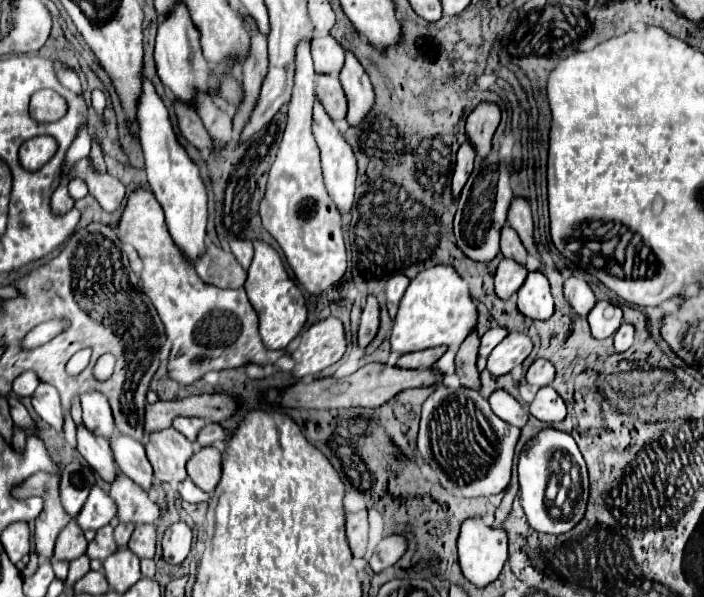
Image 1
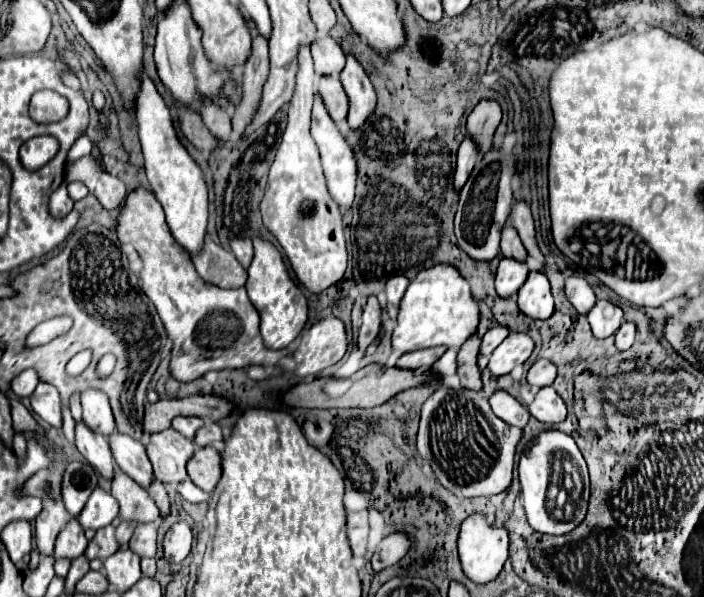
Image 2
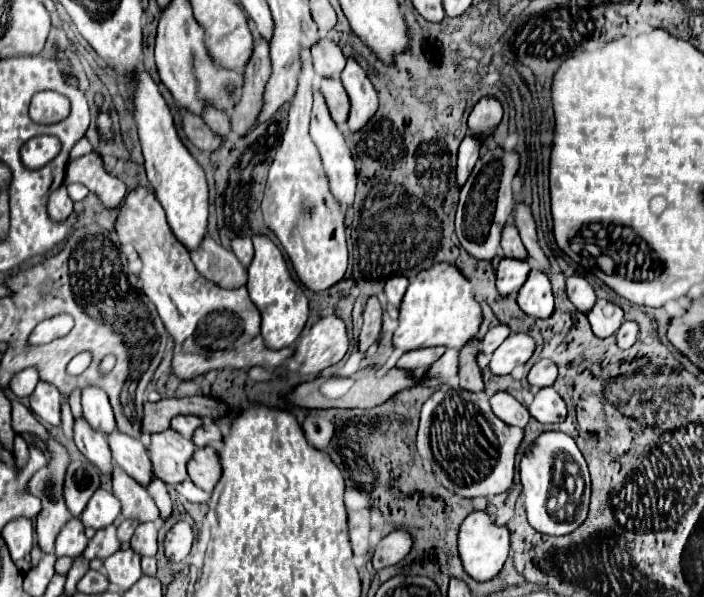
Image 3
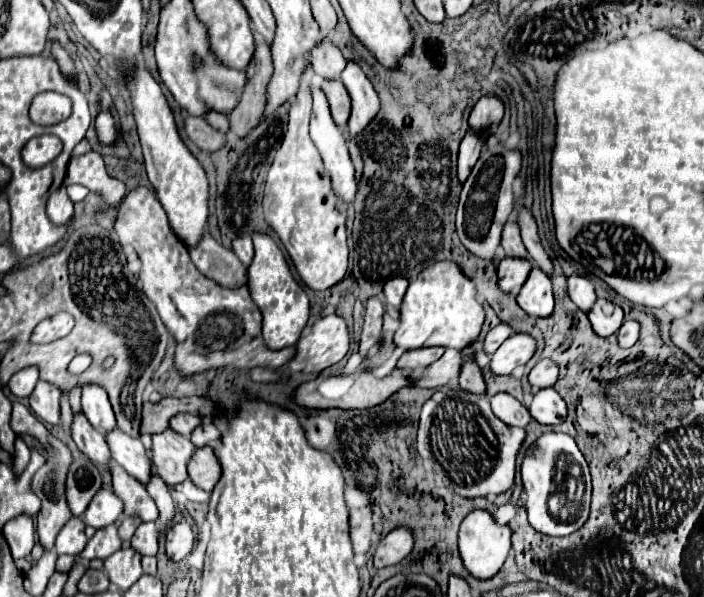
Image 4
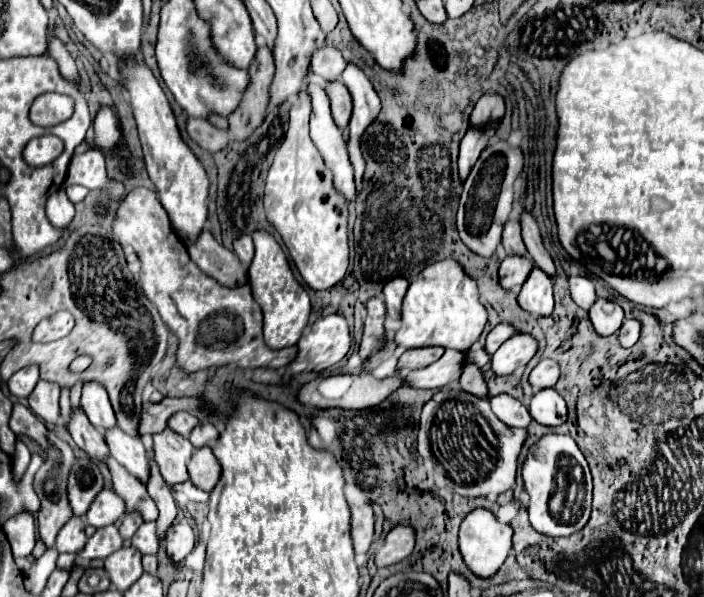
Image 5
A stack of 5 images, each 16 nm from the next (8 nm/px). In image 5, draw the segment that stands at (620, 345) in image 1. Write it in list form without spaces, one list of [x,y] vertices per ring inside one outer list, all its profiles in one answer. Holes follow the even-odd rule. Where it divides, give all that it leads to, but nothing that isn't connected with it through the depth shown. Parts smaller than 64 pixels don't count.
[[[624,320],[620,332],[618,332],[618,338],[620,338],[620,344],[624,348],[630,348],[638,342],[640,338],[640,322],[638,320]]]

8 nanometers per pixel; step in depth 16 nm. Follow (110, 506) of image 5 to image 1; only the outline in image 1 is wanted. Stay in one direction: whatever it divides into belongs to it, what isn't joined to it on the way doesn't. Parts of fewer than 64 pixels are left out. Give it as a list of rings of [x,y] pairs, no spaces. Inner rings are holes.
[[[94,486],[82,512],[76,516],[82,530],[98,530],[116,518],[116,502],[110,498],[108,492]]]

